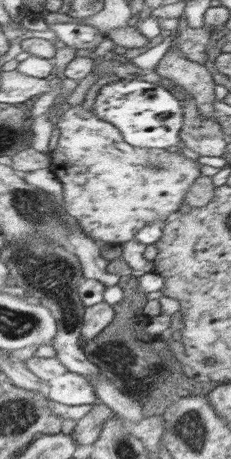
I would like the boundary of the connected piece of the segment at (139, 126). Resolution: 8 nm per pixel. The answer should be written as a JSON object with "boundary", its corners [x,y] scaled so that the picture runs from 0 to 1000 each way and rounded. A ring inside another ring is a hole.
{"boundary":[[[606,172],[485,176],[437,190],[403,235],[407,251],[494,270],[567,318],[714,327],[784,318],[779,283],[797,268],[805,237],[792,233],[792,222],[775,220],[732,196],[680,181]]]}

